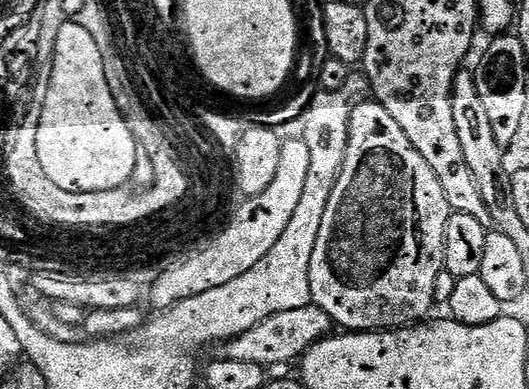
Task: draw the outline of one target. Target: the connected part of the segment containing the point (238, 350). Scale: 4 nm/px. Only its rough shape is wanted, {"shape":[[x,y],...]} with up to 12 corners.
{"shape":[[309,304],[231,338],[223,357],[265,368],[303,359],[332,317]]}

